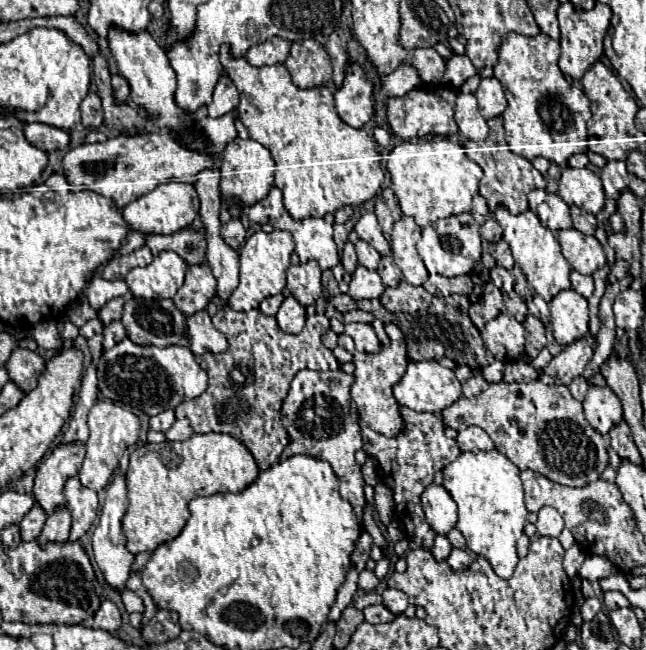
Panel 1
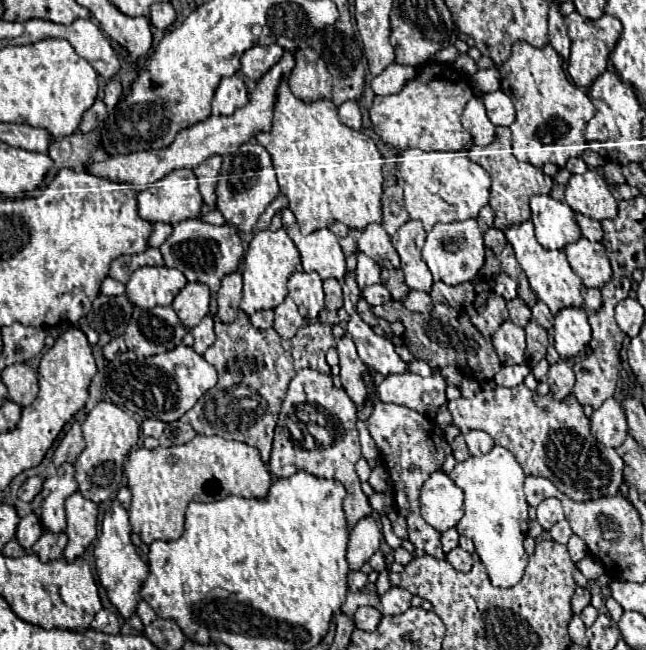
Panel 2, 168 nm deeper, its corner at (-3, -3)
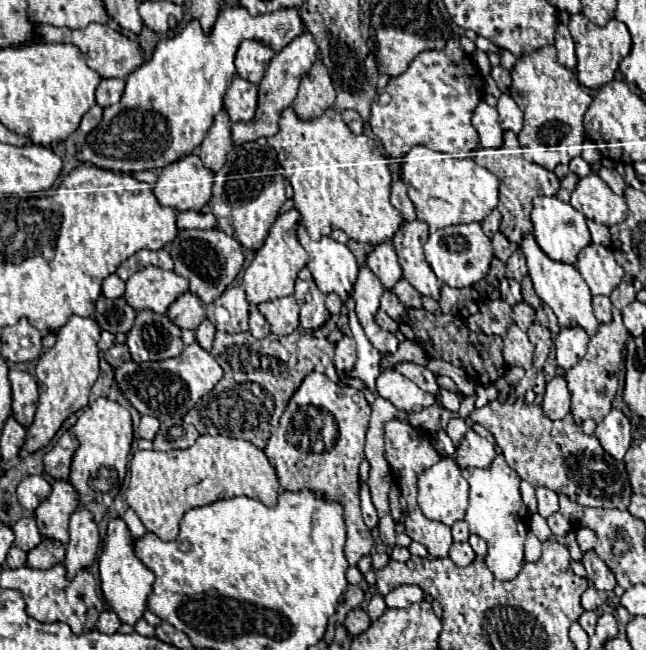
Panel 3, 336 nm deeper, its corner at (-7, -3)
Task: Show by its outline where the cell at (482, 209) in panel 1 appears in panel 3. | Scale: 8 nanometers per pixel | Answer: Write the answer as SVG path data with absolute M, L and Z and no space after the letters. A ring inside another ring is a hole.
M495 209L495 211L491 211L491 213L483 219L481 227L483 227L483 231L485 231L487 237L493 237L493 235L499 231L499 223L501 223L501 213Z

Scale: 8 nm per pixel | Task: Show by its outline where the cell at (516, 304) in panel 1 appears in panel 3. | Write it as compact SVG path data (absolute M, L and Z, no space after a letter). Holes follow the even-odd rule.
M525 301L513 305L513 321L515 321L523 331L527 331L527 327L535 321L535 309L529 307Z

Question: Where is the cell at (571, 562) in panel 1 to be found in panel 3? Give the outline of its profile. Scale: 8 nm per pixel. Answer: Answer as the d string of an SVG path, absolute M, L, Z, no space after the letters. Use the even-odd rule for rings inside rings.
M583 527L583 529L577 529L575 531L577 533L577 543L579 543L579 549L583 551L583 553L587 553L587 551L591 551L593 547L595 547L595 533L591 531L591 529L587 529L587 527Z

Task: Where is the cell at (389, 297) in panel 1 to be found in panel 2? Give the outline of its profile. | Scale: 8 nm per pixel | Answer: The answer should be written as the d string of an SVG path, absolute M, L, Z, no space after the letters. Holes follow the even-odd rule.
M409 291L403 305L409 311L417 311L417 313L423 314L430 313L431 309L433 309L433 301L431 301L429 293L425 293L425 291Z

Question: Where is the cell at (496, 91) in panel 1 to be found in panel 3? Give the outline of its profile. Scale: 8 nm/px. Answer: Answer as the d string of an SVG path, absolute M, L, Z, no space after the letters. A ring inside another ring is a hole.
M503 93L499 99L497 99L497 107L499 111L499 123L501 123L501 129L503 131L515 131L519 133L519 129L523 127L523 111L517 107L517 103L507 95Z

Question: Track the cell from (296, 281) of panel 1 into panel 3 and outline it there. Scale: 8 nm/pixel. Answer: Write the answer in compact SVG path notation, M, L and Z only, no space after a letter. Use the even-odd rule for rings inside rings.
M313 279L295 281L295 299L301 307L299 321L301 321L303 329L319 329L327 321L329 311L325 307L325 293L319 291L319 287Z

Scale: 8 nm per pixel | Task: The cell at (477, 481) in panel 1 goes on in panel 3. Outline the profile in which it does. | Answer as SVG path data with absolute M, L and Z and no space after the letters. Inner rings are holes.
M497 455L489 469L479 467L467 467L461 469L463 477L469 481L469 507L465 521L469 525L469 533L475 533L487 541L487 557L485 563L489 571L499 581L511 581L519 575L525 555L523 555L523 543L527 537L529 527L529 513L521 499L519 483L521 477L507 465L503 455Z

